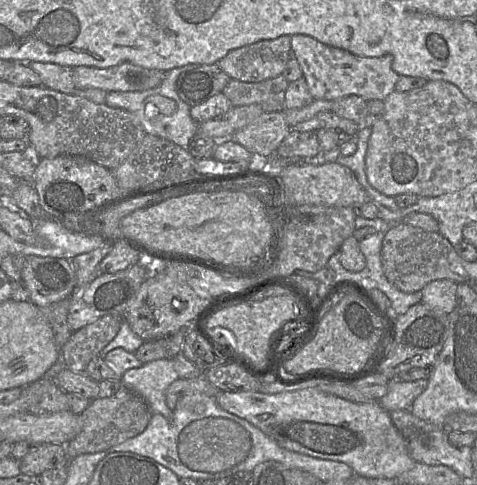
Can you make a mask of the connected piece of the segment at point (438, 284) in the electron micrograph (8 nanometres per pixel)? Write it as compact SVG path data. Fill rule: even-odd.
M448 279L431 281L421 290L421 303L433 311L451 313L457 307L458 284Z

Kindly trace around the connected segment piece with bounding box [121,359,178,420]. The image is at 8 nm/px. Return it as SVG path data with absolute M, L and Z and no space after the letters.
M158 359L145 363L141 367L127 370L122 375L121 383L124 387L139 394L153 414L161 414L171 420L173 411L166 404L166 390L176 379L178 379L178 375L173 367L172 359Z

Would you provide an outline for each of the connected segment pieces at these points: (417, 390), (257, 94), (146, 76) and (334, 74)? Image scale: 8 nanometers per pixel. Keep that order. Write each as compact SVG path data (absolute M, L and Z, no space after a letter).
M428 379L407 382L390 380L387 393L378 402L388 412L410 410L415 399L427 386Z
M284 74L255 83L231 79L222 93L232 107L258 104L264 112L283 111L289 83Z
M123 62L109 68L72 68L76 89L97 88L106 92L144 91L161 84L166 72Z
M305 34L291 35L291 46L314 99L335 100L358 95L367 101L384 100L395 90L400 77L392 68L391 54L379 57L359 56L345 49L324 44Z

